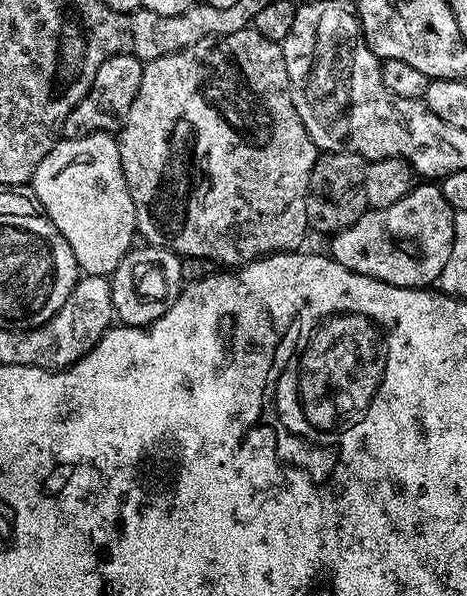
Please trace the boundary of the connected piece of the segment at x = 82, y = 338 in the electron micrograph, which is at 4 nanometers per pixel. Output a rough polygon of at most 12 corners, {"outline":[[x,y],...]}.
{"outline":[[83,275],[28,334],[34,366],[61,370],[111,327],[109,279]]}

